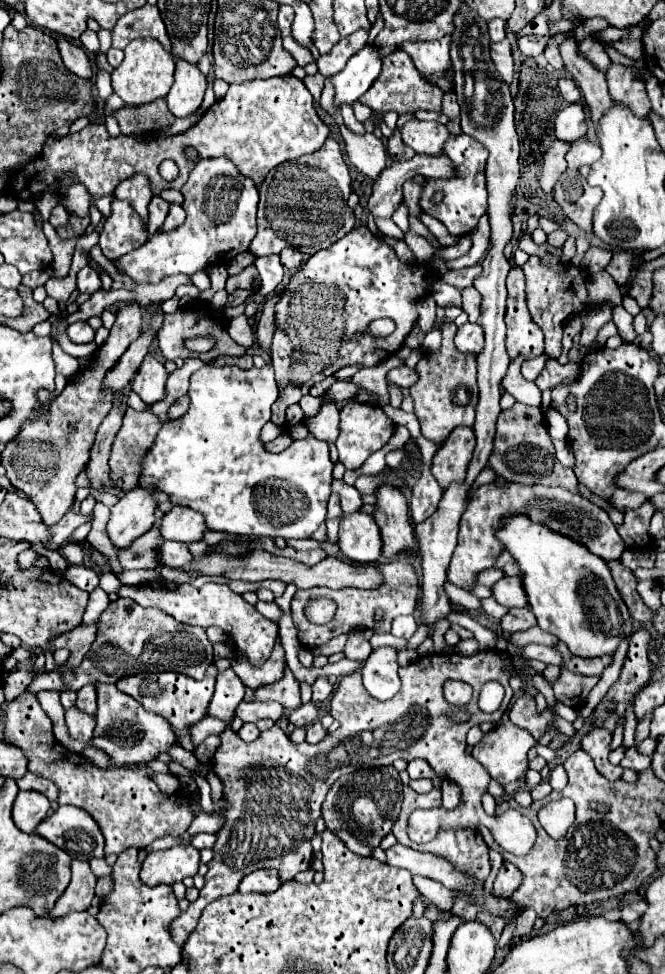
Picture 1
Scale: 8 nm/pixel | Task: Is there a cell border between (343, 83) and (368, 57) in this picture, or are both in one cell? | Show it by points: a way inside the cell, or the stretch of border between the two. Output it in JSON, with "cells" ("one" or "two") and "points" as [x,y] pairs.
{"cells":"one","points":[[352,68]]}

